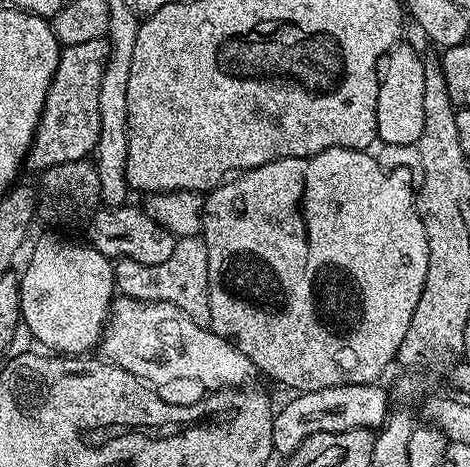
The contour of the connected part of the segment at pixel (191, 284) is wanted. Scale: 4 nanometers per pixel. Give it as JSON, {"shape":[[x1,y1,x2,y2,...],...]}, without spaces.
{"shape":[[201,235,179,236,172,254,159,264,141,264,119,259,114,264,114,287,119,293,145,304,164,302,184,310,192,322,203,326,210,323,210,291,208,290,208,246]]}

